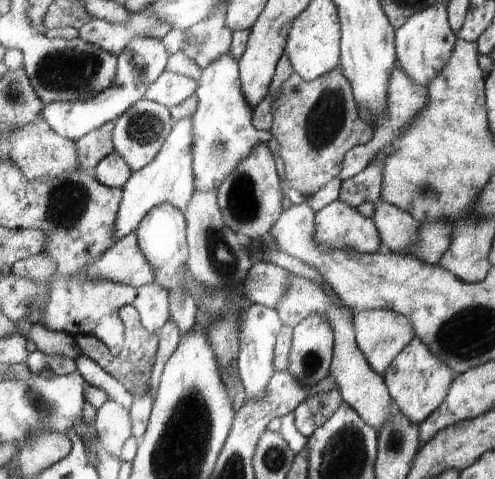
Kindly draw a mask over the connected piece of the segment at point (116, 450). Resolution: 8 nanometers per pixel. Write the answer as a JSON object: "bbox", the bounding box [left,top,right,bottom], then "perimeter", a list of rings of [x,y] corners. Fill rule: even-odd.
{"bbox":[95,399,133,461],"perimeter":[[[108,399],[96,409],[95,423],[105,449],[121,461],[123,445],[133,435],[130,410],[123,407],[123,404]]]}

